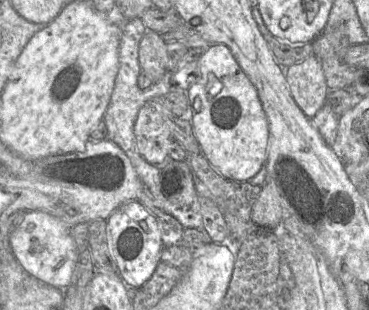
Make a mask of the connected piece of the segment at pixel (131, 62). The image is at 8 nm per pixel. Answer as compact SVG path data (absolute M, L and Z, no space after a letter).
M140 18L125 20L120 29L120 39L118 48L118 71L114 83L114 88L110 97L108 107L104 113L102 121L107 129L107 139L118 145L129 158L139 179L152 195L160 201L165 199L159 190L157 166L148 163L137 151L134 124L140 108L149 100L162 98L171 91L171 72L166 71L162 78L145 89L138 87L137 80L141 73L138 62L139 42L148 29Z

